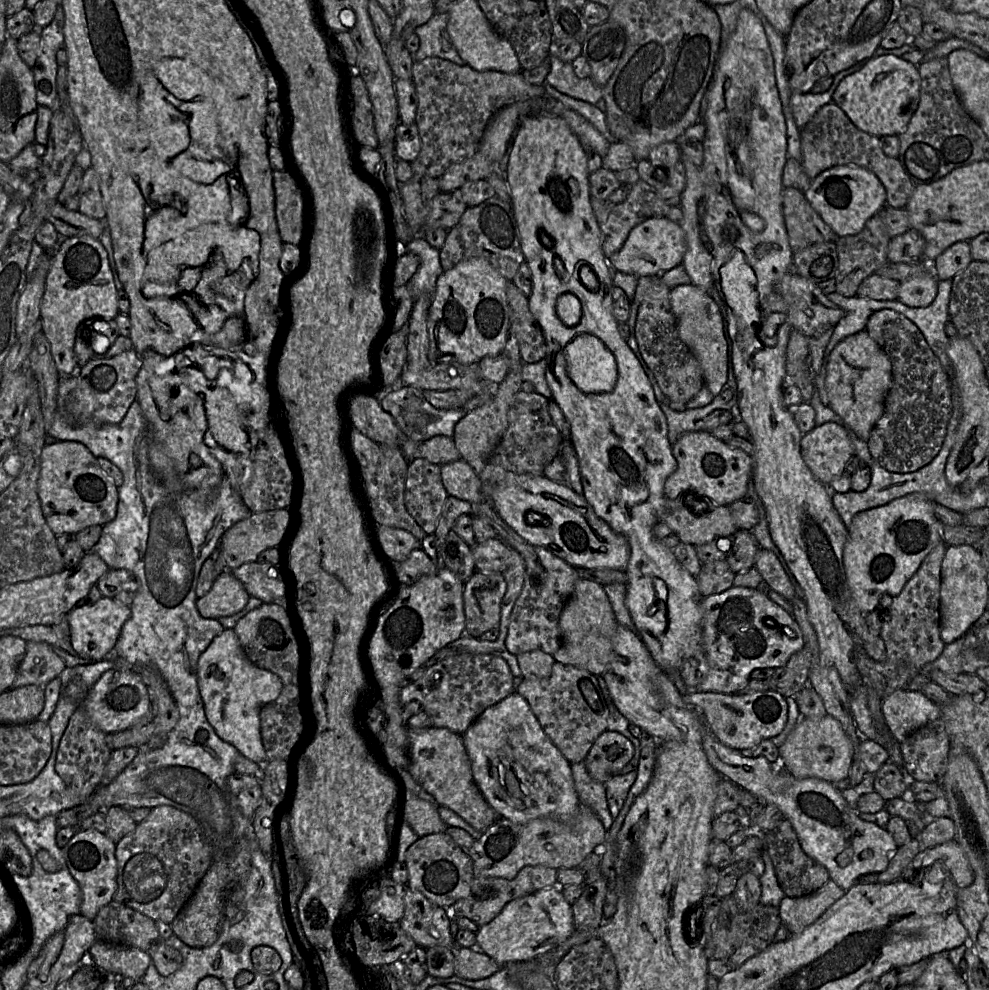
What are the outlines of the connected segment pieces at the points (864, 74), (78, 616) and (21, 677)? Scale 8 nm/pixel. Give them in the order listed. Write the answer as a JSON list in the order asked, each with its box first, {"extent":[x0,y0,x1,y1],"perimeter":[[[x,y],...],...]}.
[{"extent":[833,55,921,137],"perimeter":[[[883,55],[867,61],[855,73],[845,77],[835,92],[833,100],[861,131],[884,137],[902,134],[918,108],[921,77],[916,65],[894,55]]]},{"extent":[66,596,131,662],"perimeter":[[[103,596],[91,606],[73,608],[66,615],[70,627],[72,648],[83,658],[96,662],[103,660],[114,650],[122,627],[130,616],[131,608],[129,606]]]},{"extent":[11,641,65,688],"perimeter":[[[29,641],[11,688],[28,685],[45,687],[51,680],[64,675],[65,670],[62,658],[47,644]]]}]

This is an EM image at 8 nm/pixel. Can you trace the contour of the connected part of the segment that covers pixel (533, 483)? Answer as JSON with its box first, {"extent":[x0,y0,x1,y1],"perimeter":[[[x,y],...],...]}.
{"extent":[492,473,630,571],"perimeter":[[[507,473],[492,493],[498,515],[532,545],[541,546],[576,568],[625,571],[630,546],[627,538],[600,518],[584,495],[544,475]]]}

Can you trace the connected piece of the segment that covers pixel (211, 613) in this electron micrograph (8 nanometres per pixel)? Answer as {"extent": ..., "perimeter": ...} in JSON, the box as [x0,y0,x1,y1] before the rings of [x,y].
{"extent":[196,570,249,620],"perimeter":[[[226,570],[215,579],[209,592],[197,599],[196,608],[203,618],[217,620],[240,612],[249,598],[243,584]]]}

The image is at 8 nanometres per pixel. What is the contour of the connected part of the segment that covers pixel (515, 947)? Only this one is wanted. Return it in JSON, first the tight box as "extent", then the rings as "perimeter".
{"extent":[476,885,575,966],"perimeter":[[[556,885],[509,902],[492,921],[479,927],[476,943],[481,952],[504,966],[527,961],[555,949],[575,931],[572,907]]]}

